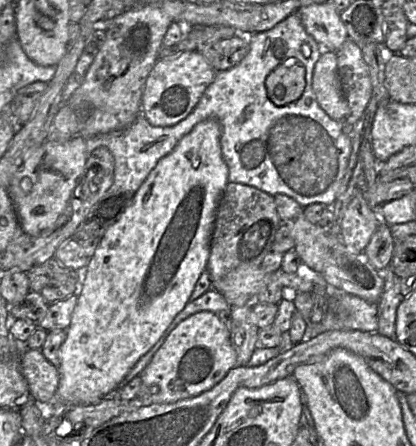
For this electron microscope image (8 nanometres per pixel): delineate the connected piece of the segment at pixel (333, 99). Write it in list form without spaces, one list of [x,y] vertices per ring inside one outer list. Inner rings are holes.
[[[323,51],[315,64],[313,91],[320,107],[336,121],[345,122],[351,114],[342,91],[335,51]]]

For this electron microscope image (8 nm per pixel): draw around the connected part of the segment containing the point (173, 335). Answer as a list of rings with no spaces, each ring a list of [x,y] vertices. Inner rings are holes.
[[[200,311],[181,321],[167,336],[148,365],[139,374],[142,406],[173,403],[211,389],[237,365],[229,329],[217,314]]]

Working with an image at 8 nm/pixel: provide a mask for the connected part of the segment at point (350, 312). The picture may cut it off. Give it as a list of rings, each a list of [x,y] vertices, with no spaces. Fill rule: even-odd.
[[[328,285],[328,309],[319,323],[308,321],[302,341],[327,331],[376,332],[378,305]]]

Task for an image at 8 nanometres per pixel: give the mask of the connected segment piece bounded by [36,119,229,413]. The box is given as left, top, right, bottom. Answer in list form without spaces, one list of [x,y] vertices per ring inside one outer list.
[[[207,119],[196,124],[168,155],[158,161],[120,218],[107,229],[101,238],[100,244],[87,266],[82,291],[77,298],[78,301],[74,308],[70,325],[66,330],[67,337],[59,349],[59,385],[56,391],[55,407],[49,406],[47,403],[36,402],[42,412],[57,413],[60,406],[93,404],[98,403],[105,397],[113,396],[112,394],[117,390],[120,382],[131,368],[155,345],[175,316],[181,312],[190,301],[190,296],[195,288],[196,282],[207,267],[216,210],[225,187],[229,182],[228,167],[222,156],[220,138],[221,125],[218,121]]]

